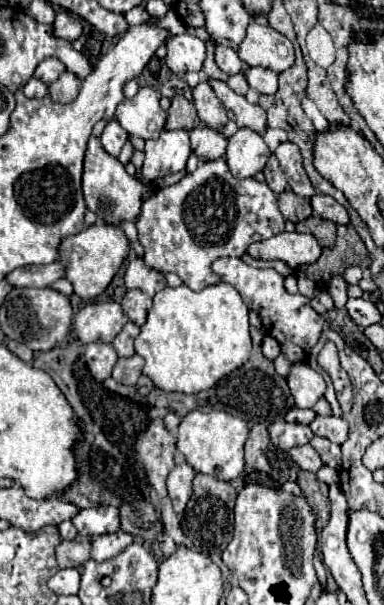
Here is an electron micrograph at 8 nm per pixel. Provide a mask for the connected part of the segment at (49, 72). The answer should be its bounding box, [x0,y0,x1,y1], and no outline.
[33,58,65,84]

